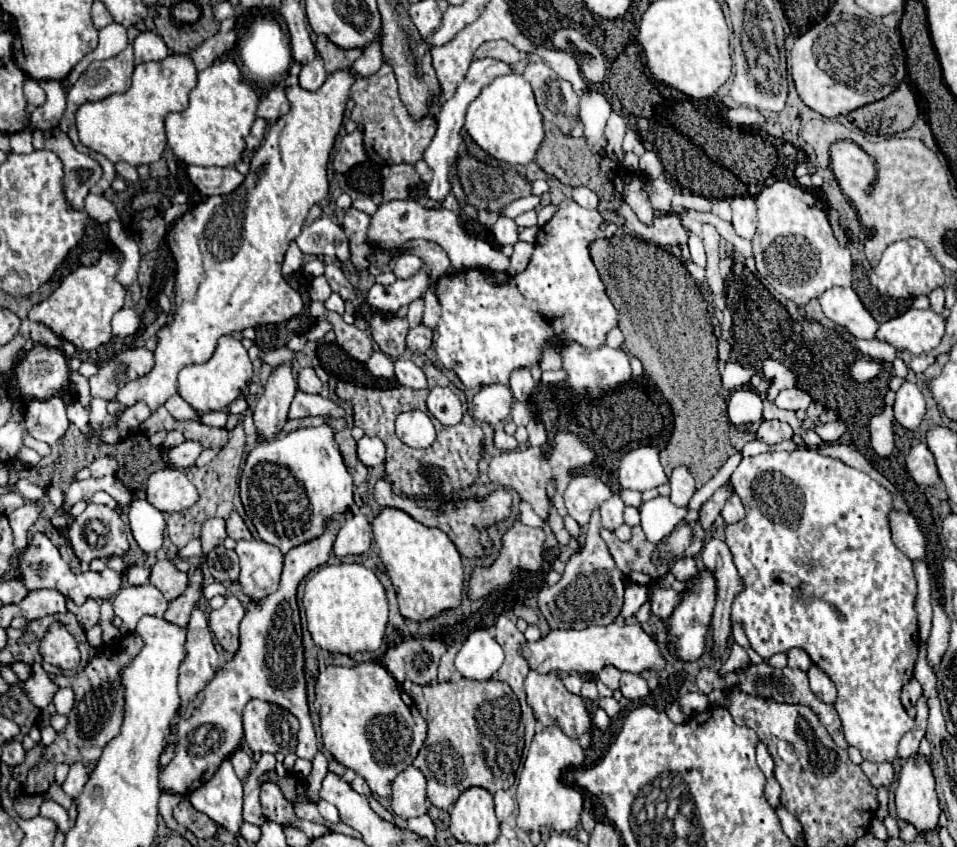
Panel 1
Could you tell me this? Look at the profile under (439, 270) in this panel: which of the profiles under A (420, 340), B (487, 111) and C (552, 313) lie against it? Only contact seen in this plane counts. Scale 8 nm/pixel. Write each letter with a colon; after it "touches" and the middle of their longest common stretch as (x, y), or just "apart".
A: apart
B: apart
C: touches (440, 276)

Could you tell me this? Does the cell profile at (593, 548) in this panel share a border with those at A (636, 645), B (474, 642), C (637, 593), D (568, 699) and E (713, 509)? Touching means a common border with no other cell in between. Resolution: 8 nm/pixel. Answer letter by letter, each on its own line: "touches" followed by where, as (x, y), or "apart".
A: touches (585, 627)
B: apart
C: touches (623, 595)
D: apart
E: apart

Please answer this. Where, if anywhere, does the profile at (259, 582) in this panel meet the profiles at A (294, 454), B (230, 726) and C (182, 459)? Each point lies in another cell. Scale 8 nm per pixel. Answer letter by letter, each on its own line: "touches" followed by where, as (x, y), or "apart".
A: touches (272, 545)
B: touches (278, 582)
C: apart

